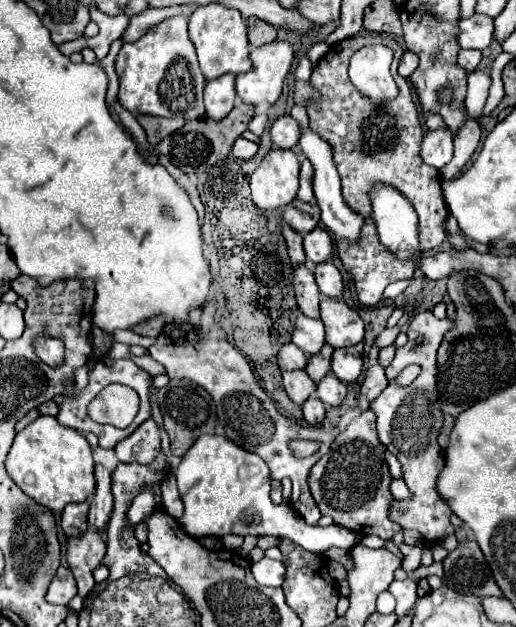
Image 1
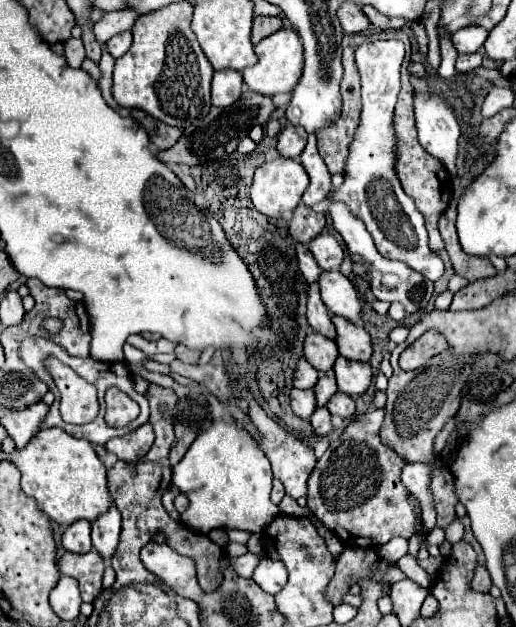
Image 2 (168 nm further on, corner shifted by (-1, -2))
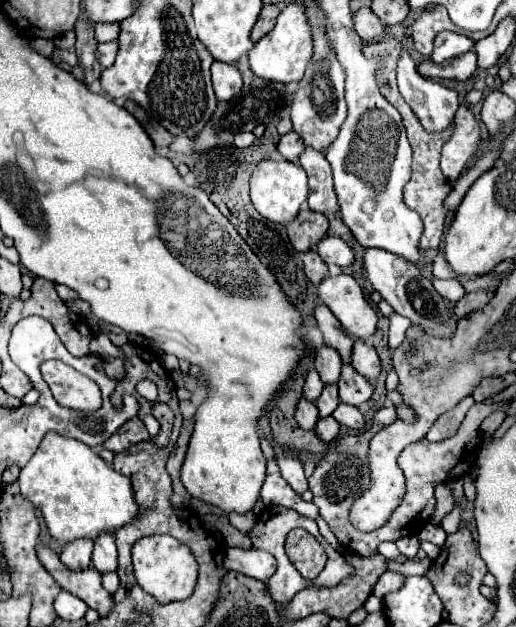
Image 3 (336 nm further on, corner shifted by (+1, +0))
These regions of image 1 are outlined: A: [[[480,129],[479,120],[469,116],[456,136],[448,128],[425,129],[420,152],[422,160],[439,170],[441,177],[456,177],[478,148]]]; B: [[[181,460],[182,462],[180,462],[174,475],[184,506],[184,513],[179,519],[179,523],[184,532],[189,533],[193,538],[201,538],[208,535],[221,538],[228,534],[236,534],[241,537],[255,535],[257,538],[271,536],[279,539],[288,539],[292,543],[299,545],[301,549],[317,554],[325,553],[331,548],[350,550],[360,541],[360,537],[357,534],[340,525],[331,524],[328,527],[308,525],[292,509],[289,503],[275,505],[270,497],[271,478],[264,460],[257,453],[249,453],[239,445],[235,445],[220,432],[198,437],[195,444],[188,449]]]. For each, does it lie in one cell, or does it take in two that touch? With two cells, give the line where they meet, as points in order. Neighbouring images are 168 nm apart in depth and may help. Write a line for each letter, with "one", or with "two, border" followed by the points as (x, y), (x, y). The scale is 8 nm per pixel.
A: two, border (454, 136), (452, 140), (452, 158), (439, 170)
B: one

